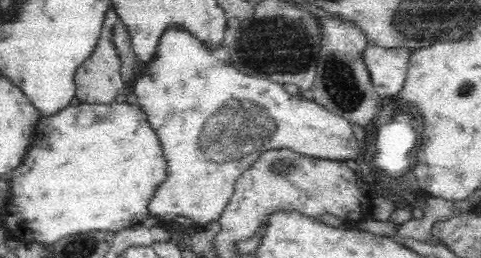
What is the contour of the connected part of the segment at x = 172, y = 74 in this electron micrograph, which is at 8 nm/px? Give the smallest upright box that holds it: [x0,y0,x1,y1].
[132,26,360,227]

